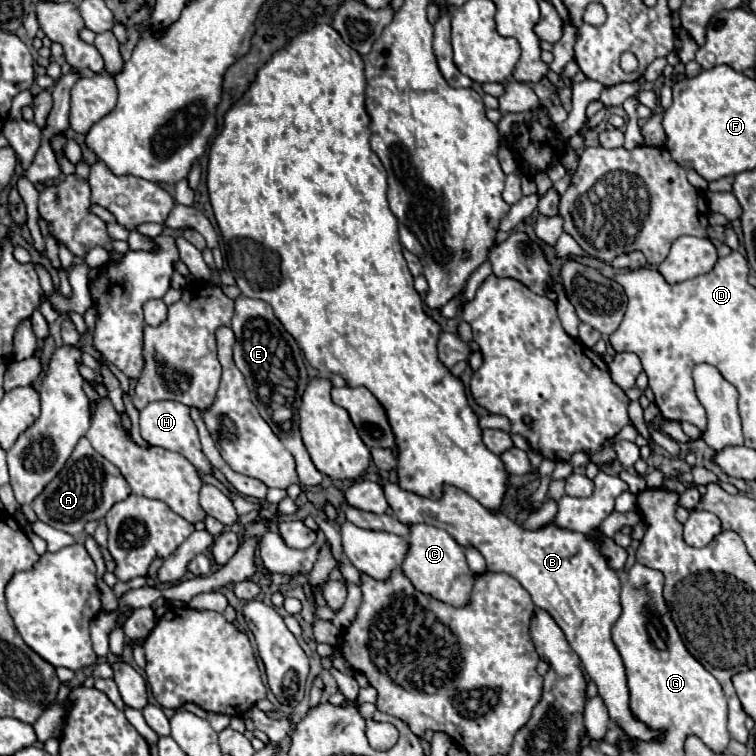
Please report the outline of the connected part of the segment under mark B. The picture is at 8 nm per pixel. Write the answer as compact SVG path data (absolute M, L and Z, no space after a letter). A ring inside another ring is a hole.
M396 483L384 485L384 495L394 515L404 525L426 523L448 531L462 547L474 545L486 559L490 571L512 575L532 597L534 605L548 611L558 627L564 631L570 647L578 653L586 673L598 685L612 721L636 739L652 741L662 733L650 731L644 723L634 719L628 707L628 685L622 657L612 643L610 629L620 617L620 577L608 565L602 553L604 535L588 537L548 523L536 531L524 529L506 515L490 513L466 491L446 485L440 501L432 501L410 491L402 491Z

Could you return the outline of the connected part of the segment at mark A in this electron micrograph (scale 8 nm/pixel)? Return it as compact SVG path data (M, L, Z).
M82 437L76 449L72 451L70 459L66 461L64 469L36 497L32 509L36 517L46 525L66 531L70 535L78 535L84 531L84 525L88 521L102 519L114 503L124 501L128 495L130 495L130 485L126 483L122 473L100 453L96 453L86 437Z

